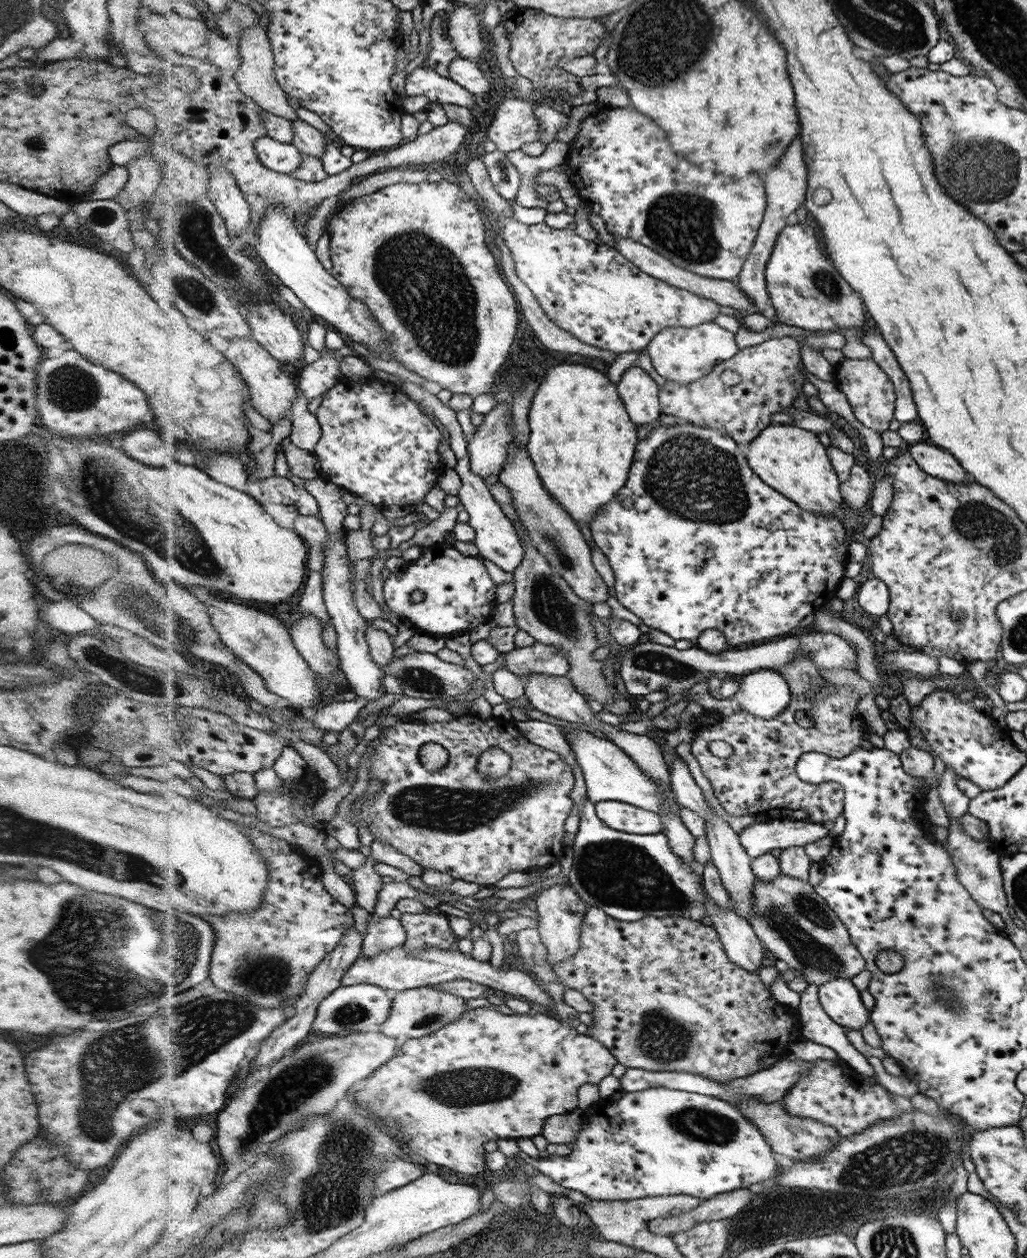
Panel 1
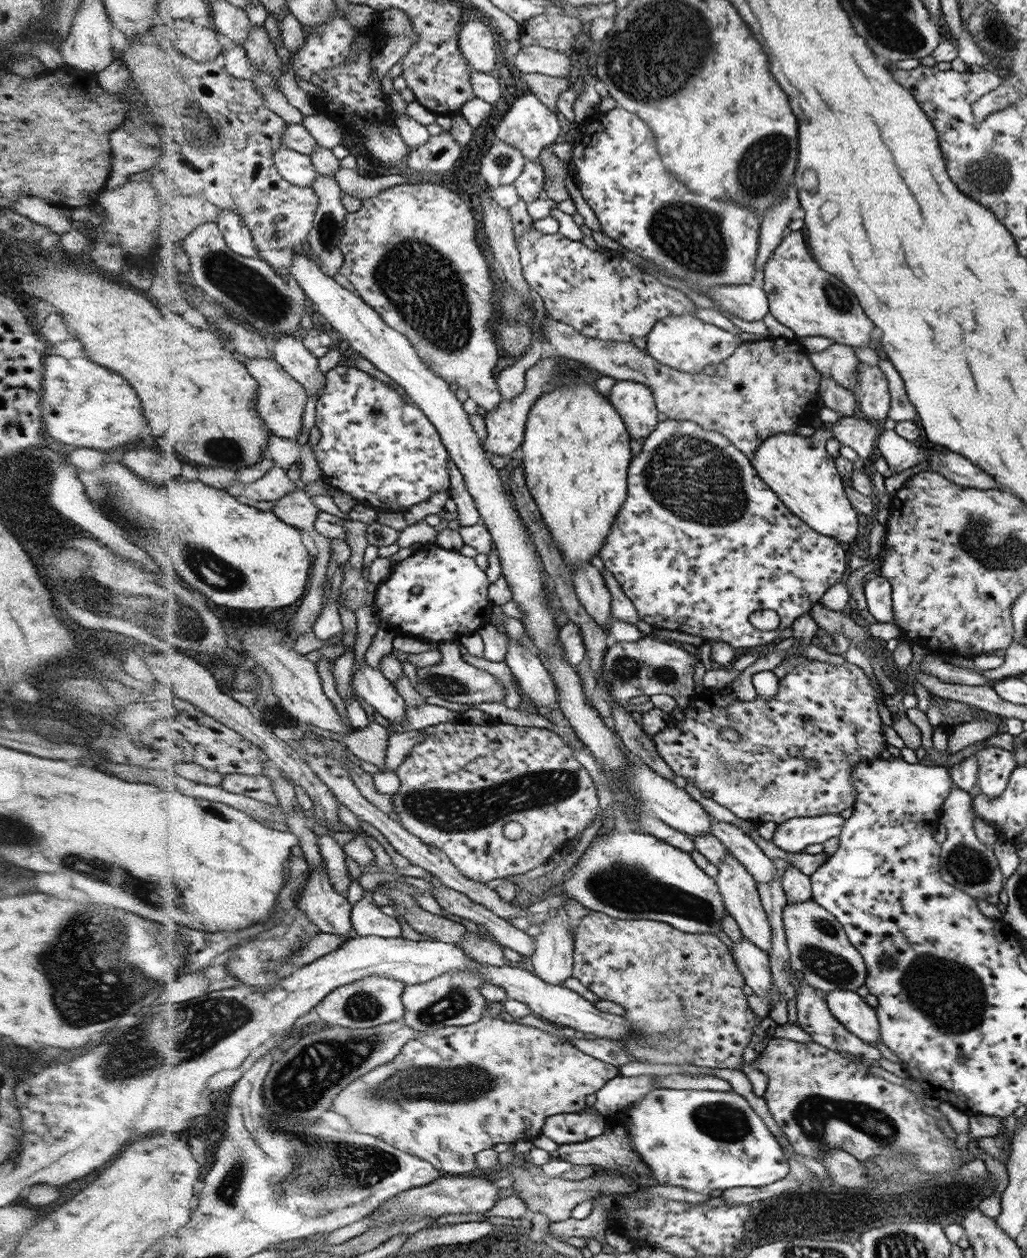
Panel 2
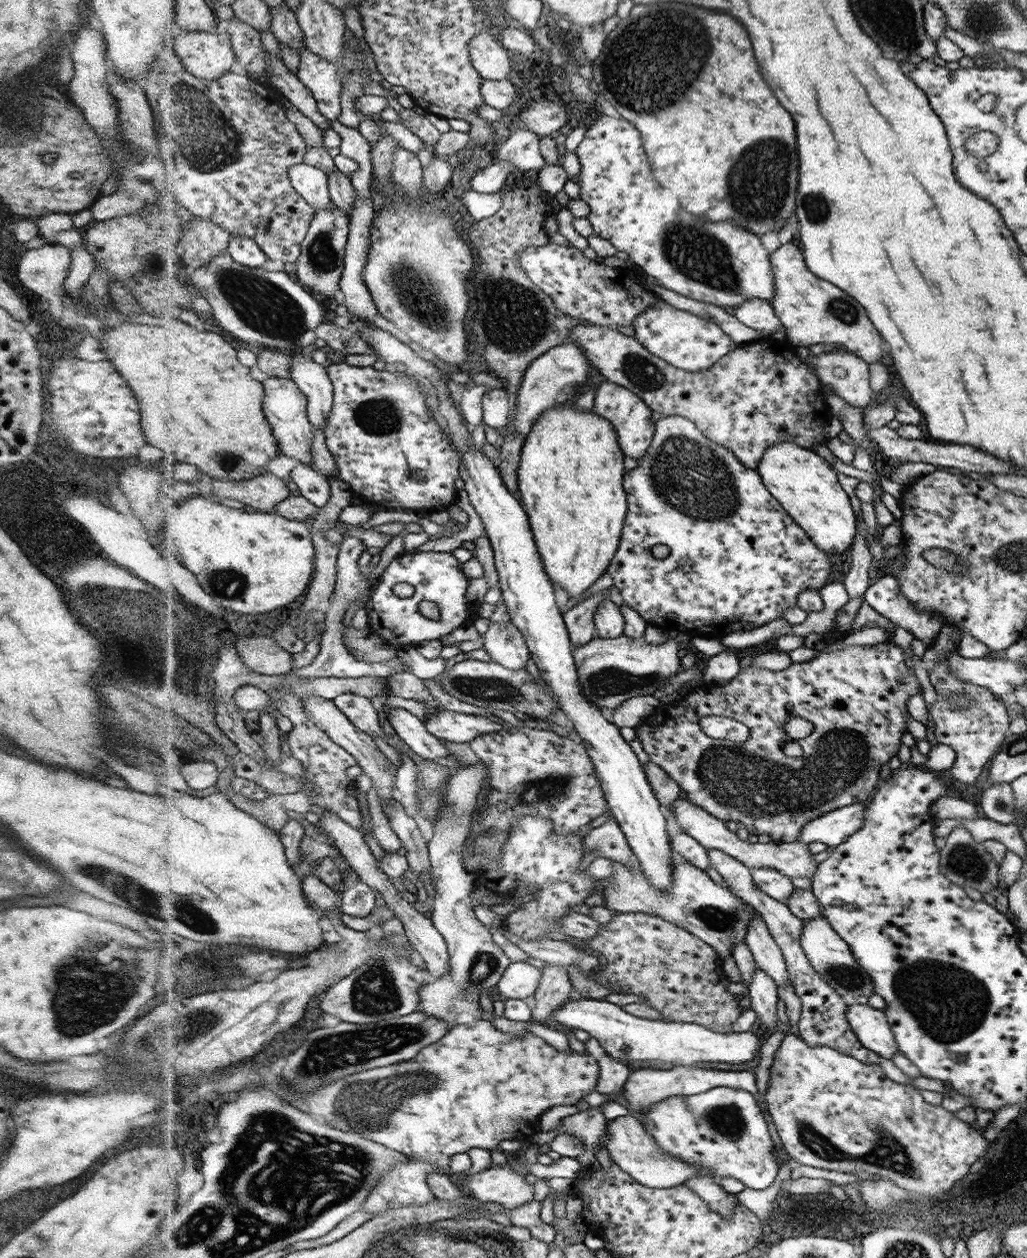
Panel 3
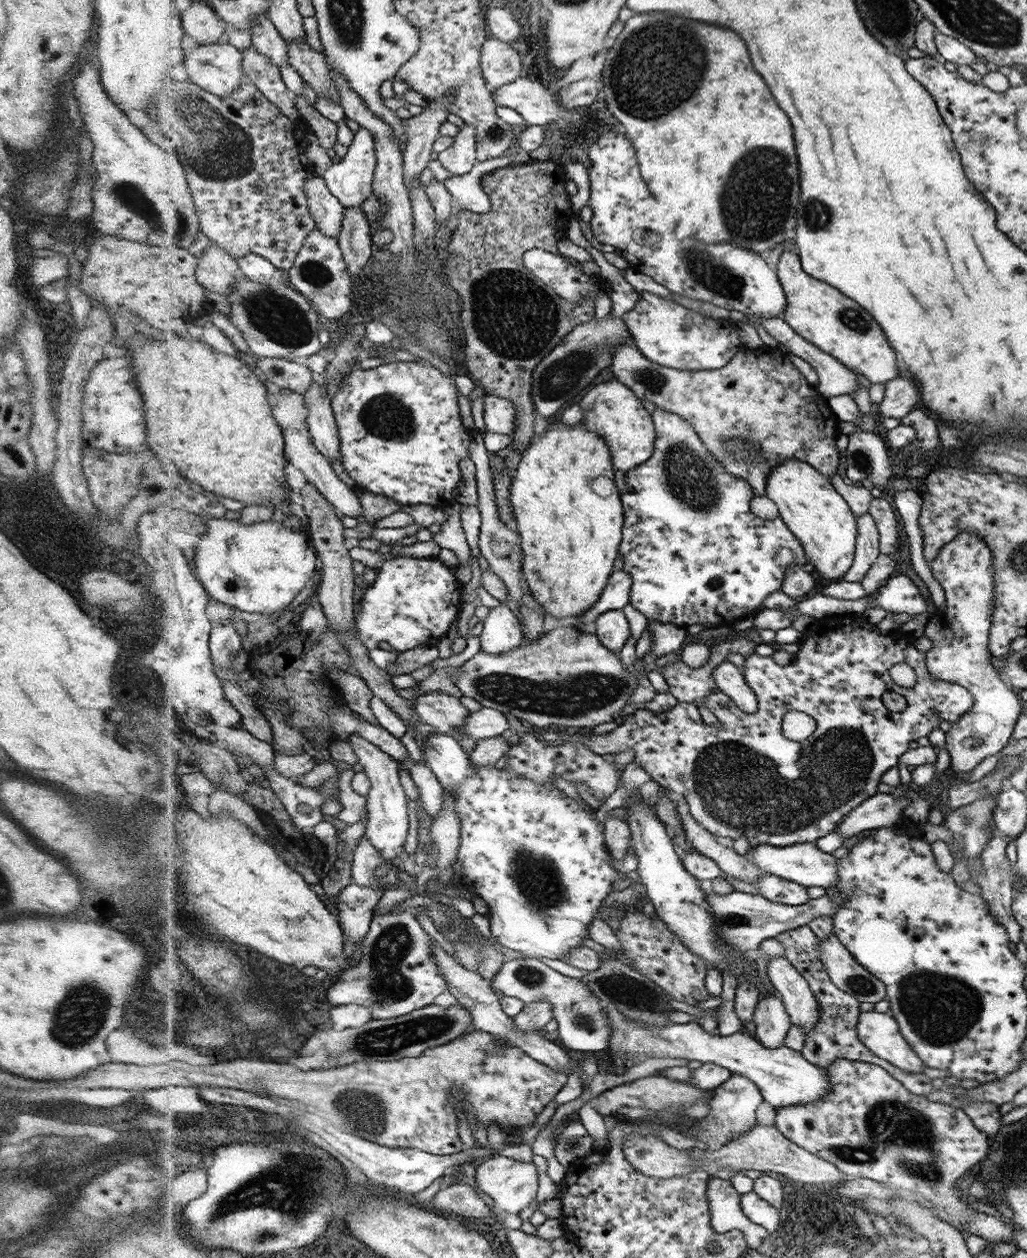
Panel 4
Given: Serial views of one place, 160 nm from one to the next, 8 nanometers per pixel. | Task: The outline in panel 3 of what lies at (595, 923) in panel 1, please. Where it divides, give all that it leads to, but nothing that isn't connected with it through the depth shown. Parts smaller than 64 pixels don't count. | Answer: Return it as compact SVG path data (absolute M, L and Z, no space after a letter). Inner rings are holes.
M617 913L607 924L599 924L594 938L580 944L599 955L602 964L595 979L600 984L642 996L646 1004L659 1010L662 1021L693 1022L714 1032L733 1032L732 1024L743 1009L741 996L728 991L729 980L716 964L715 947L682 927L654 914Z

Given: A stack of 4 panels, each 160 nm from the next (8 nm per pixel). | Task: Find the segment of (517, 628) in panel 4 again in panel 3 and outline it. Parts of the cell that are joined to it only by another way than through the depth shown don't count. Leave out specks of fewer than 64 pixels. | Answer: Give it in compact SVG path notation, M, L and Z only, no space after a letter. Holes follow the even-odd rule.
M510 621L491 622L482 639L483 648L496 663L511 670L526 671L530 651L522 633Z

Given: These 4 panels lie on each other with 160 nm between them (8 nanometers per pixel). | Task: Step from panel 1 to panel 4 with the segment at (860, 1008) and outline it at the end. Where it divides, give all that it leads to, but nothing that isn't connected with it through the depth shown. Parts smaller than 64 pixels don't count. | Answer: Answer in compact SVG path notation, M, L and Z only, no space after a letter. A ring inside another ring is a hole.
M875 1010L861 1012L856 1025L859 1039L878 1058L902 1070L922 1073L925 1064L900 1031L894 1015Z

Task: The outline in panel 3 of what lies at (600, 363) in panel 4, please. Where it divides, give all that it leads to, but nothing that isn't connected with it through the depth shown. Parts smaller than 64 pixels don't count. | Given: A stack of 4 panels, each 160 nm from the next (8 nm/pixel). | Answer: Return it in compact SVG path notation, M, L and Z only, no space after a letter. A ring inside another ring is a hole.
M565 341L554 349L547 350L540 357L536 357L532 365L524 373L520 390L516 394L516 402L513 405L514 416L510 418L507 427L498 429L498 435L524 434L531 432L534 422L551 409L553 406L562 405L565 400L574 398L576 392L580 392L586 382L589 367L592 367L578 342Z

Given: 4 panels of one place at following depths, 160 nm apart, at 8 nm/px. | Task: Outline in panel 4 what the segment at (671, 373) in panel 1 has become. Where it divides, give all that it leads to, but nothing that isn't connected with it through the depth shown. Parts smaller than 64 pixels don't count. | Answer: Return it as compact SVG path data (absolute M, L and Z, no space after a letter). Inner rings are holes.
M641 292L634 309L623 315L634 344L652 362L678 370L716 370L728 365L745 346L737 331L719 320L685 310L676 301L651 292Z

